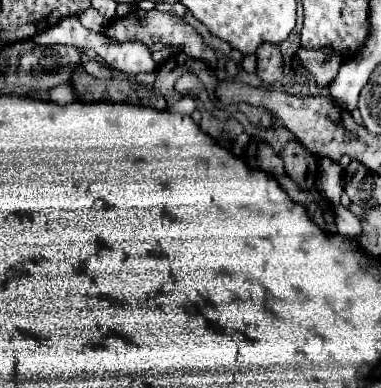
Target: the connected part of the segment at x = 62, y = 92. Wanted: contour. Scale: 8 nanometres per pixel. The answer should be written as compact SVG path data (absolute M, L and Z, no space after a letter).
M61 84L61 86L55 86L55 88L51 88L51 100L53 102L57 102L57 104L69 104L69 102L73 102L77 96L75 96L75 92L73 92L73 86L71 84Z

